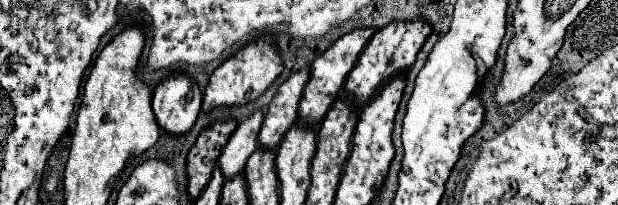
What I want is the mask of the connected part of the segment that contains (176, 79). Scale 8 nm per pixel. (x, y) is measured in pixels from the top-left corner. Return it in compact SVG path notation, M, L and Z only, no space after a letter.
M175 73L161 81L153 95L153 111L161 129L173 135L187 133L201 113L203 93L185 73Z

